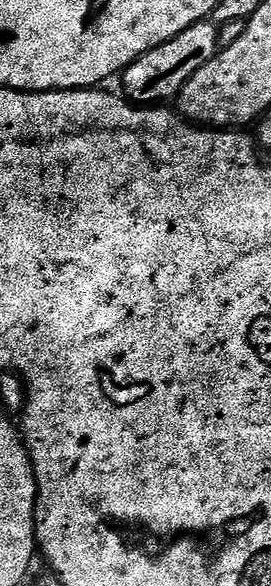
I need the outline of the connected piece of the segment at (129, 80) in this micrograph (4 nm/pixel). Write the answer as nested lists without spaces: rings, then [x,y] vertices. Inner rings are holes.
[[[210,19],[193,23],[185,31],[181,31],[181,35],[177,35],[173,39],[161,43],[161,47],[141,55],[129,68],[123,70],[121,74],[121,80],[123,80],[122,96],[132,105],[140,107],[155,107],[160,103],[167,103],[170,97],[171,100],[178,98],[179,93],[185,87],[185,83],[189,83],[189,79],[193,79],[193,75],[197,71],[201,71],[201,67],[205,67],[205,63],[212,61],[219,52],[219,26]]]

